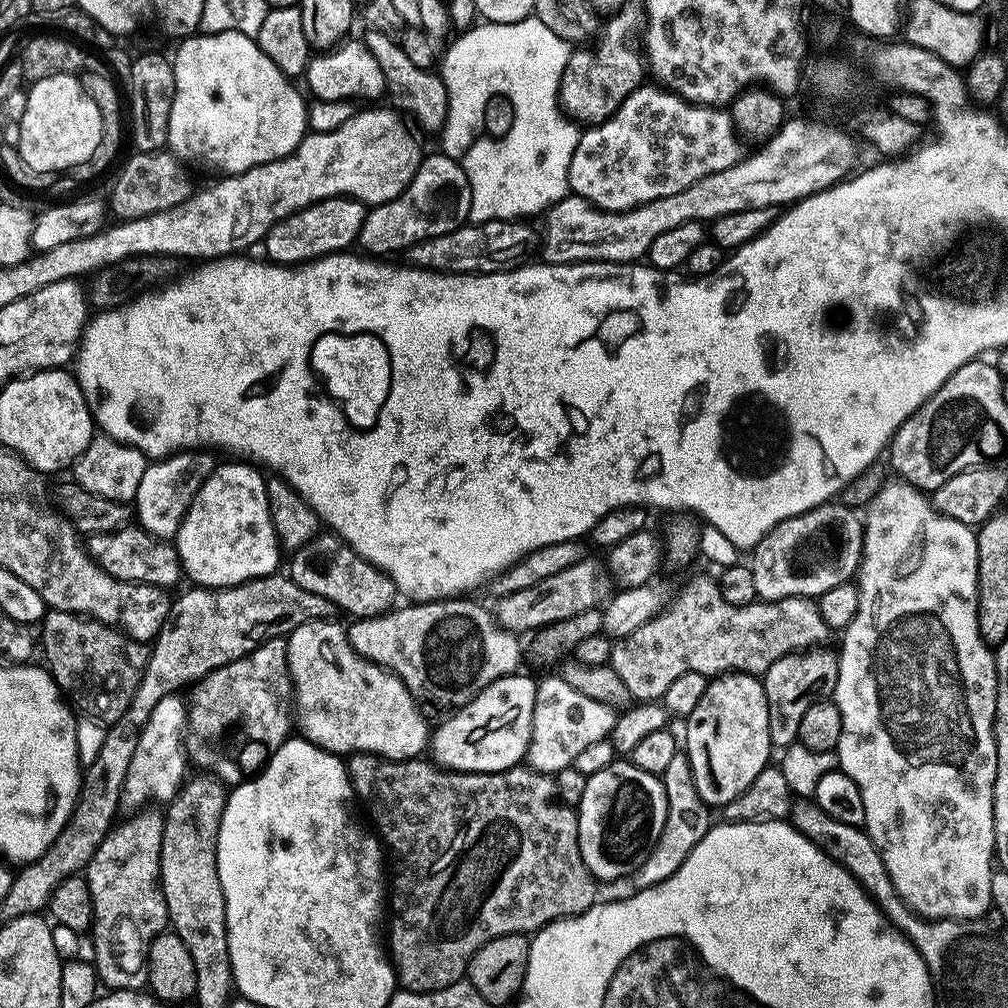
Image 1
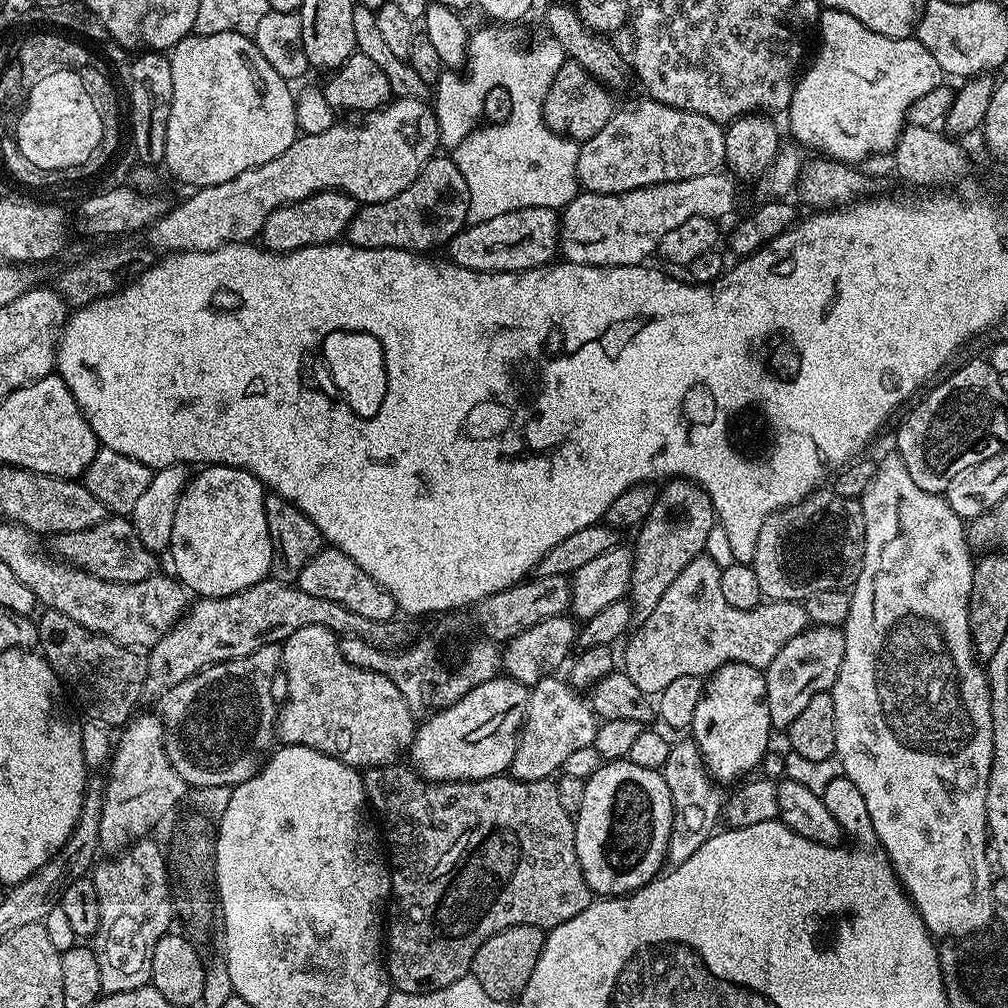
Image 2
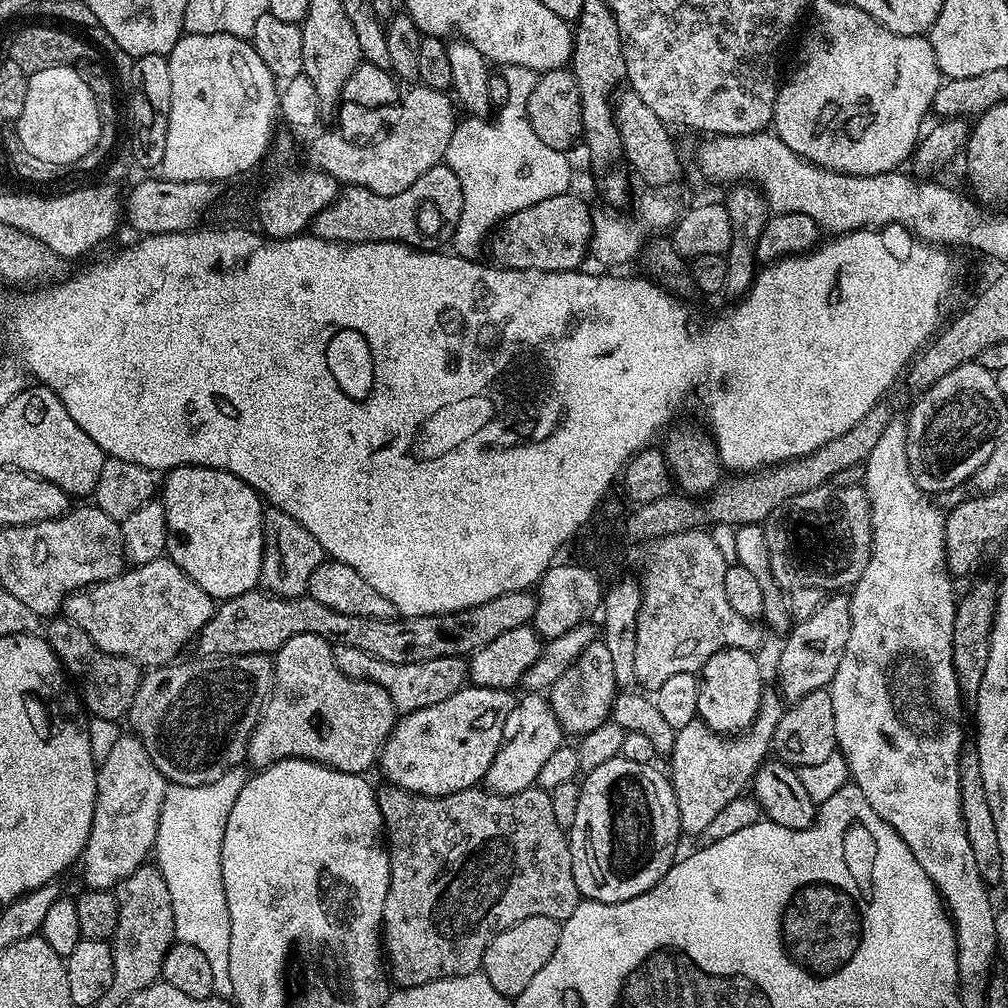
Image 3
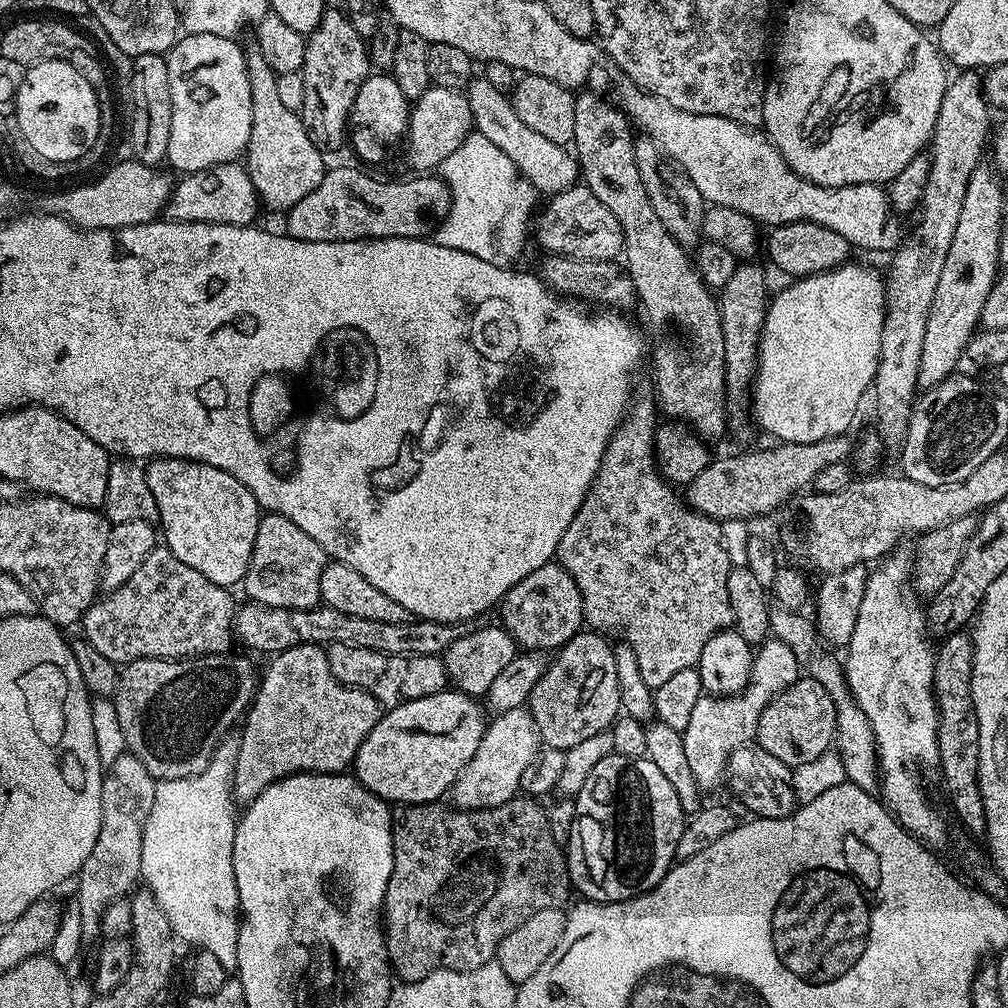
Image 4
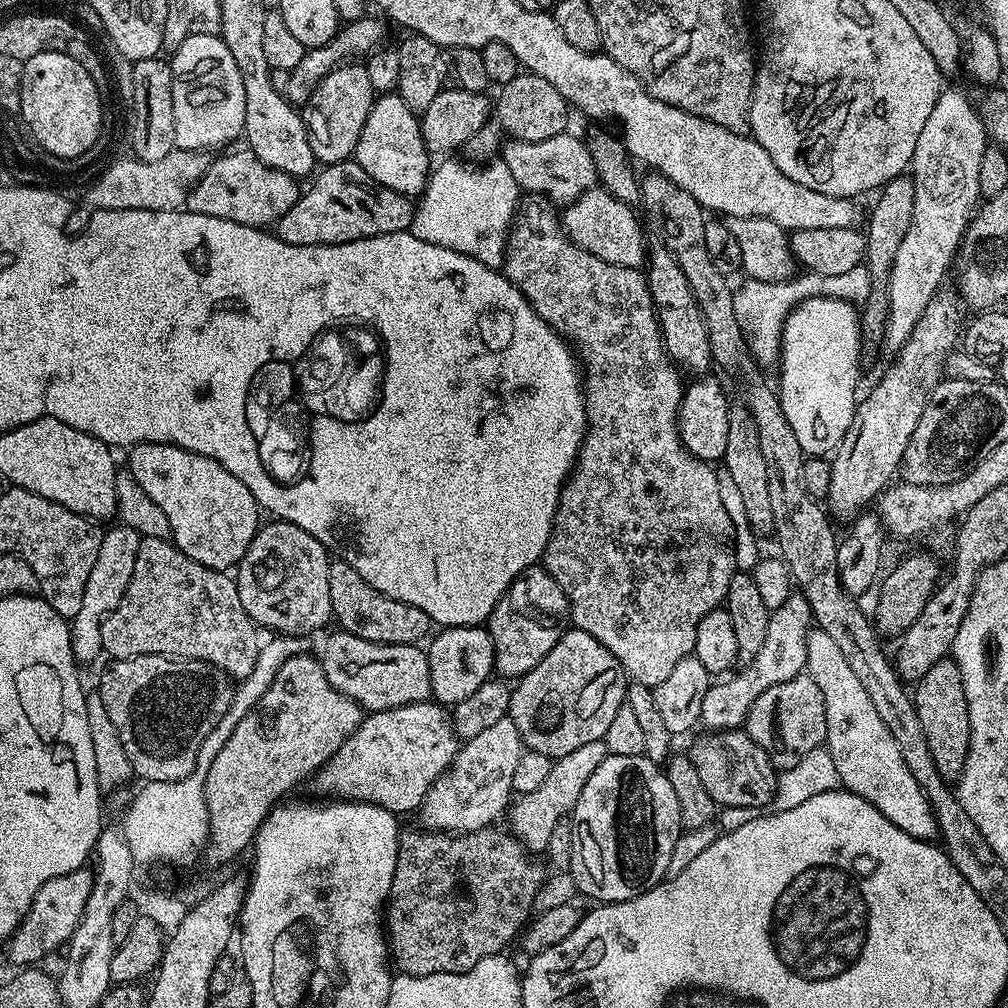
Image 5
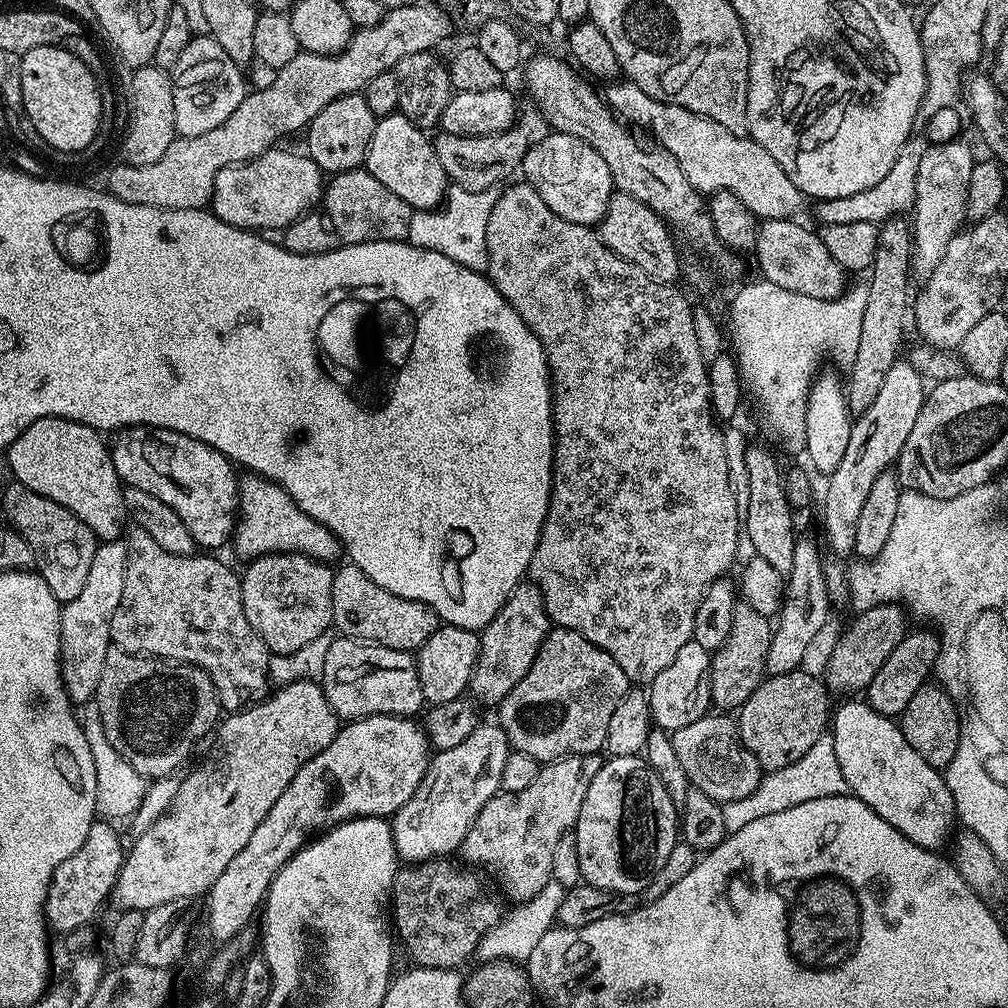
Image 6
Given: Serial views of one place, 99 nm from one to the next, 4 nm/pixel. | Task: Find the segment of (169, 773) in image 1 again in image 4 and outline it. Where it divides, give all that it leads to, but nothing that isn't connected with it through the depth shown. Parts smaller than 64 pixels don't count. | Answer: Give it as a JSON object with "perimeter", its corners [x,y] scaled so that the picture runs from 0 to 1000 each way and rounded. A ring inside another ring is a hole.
{"perimeter":[[[130,748],[118,750],[106,759],[101,780],[101,823],[97,835],[93,835],[93,843],[89,843],[89,851],[85,851],[73,873],[73,891],[81,905],[84,934],[90,935],[99,929],[101,903],[105,903],[109,895],[124,892],[140,872],[142,821],[153,798],[155,778],[149,764]]]}

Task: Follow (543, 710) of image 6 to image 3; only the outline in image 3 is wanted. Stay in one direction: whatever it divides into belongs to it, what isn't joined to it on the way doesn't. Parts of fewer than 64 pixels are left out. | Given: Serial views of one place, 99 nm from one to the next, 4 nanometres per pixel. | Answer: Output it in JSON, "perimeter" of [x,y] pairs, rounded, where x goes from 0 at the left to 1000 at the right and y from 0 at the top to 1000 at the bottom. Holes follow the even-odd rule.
{"perimeter":[[[592,637],[581,641],[581,645],[573,649],[569,661],[565,661],[565,665],[562,665],[562,669],[550,677],[546,685],[546,697],[550,708],[560,719],[561,727],[572,726],[572,731],[578,732],[582,726],[593,724],[593,720],[604,713],[612,686],[605,645],[601,645],[599,638]]]}

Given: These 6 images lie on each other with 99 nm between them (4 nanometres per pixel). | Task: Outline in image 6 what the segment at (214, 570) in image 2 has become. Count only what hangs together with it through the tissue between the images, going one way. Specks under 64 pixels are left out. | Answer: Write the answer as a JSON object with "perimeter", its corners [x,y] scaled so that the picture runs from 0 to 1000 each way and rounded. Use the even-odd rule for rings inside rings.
{"perimeter":[[[124,425],[115,435],[109,440],[113,466],[126,483],[145,486],[145,490],[153,490],[153,494],[165,498],[185,518],[185,526],[188,526],[195,545],[214,546],[210,544],[229,537],[236,515],[236,468],[229,456],[199,437],[164,425]]]}

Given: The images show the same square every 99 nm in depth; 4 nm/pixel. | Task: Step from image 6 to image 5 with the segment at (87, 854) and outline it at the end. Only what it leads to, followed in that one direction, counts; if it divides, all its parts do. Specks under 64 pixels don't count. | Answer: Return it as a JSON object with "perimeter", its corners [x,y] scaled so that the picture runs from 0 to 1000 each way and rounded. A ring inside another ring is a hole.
{"perimeter":[[[87,859],[47,873],[38,883],[38,887],[34,887],[30,903],[16,921],[16,926],[7,934],[9,954],[20,956],[16,958],[36,958],[44,954],[40,952],[46,951],[51,944],[56,944],[59,940],[61,943],[73,927],[81,911],[81,903],[85,903],[85,894],[89,891],[92,879],[93,865]]]}

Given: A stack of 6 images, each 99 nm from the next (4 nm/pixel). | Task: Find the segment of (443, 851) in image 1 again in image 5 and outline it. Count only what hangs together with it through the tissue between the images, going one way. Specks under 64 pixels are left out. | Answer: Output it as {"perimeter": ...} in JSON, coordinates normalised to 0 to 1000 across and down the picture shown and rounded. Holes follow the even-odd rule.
{"perimeter":[[[417,819],[412,820],[402,820],[398,824],[395,851],[391,859],[391,871],[387,875],[387,883],[383,894],[383,932],[387,938],[388,951],[391,953],[392,959],[403,968],[422,968],[423,966],[438,966],[439,964],[465,964],[470,958],[474,958],[474,954],[478,954],[478,950],[497,947],[503,941],[500,939],[511,929],[513,932],[517,928],[518,922],[525,916],[526,910],[533,900],[535,883],[542,874],[541,858],[539,856],[536,858],[532,854],[535,852],[525,845],[520,840],[520,836],[508,828],[507,824],[500,822],[499,825],[496,819],[485,819],[473,825],[458,825],[455,827],[422,823]]]}

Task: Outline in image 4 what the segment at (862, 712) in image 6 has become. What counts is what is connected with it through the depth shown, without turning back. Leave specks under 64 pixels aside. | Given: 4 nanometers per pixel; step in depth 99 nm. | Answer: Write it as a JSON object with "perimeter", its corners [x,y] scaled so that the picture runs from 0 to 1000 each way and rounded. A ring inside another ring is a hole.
{"perimeter":[[[767,602],[766,612],[764,613],[765,630],[769,634],[780,637],[780,641],[784,641],[784,645],[788,645],[797,666],[805,674],[815,680],[819,684],[819,688],[823,688],[823,692],[829,701],[827,742],[835,752],[835,760],[841,769],[840,777],[849,778],[855,784],[868,787],[871,782],[871,755],[869,753],[867,724],[863,720],[859,708],[855,708],[855,704],[843,688],[834,656],[828,655],[820,647],[822,644],[815,638],[813,628],[810,626],[809,618],[805,614],[797,615],[796,612],[797,610],[786,607],[782,603]]]}

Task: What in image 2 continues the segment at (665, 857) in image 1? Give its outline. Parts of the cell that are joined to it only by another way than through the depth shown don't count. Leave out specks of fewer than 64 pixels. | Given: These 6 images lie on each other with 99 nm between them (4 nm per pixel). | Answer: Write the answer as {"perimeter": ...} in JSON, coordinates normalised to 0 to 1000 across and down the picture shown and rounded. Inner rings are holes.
{"perimeter":[[[686,732],[667,738],[665,752],[661,752],[657,769],[667,793],[667,818],[661,853],[664,858],[670,859],[681,855],[681,851],[685,851],[685,847],[688,847],[688,843],[692,843],[692,839],[699,837],[711,824],[720,790],[717,785],[713,786],[715,783],[702,769],[702,763],[690,742],[690,735]]]}

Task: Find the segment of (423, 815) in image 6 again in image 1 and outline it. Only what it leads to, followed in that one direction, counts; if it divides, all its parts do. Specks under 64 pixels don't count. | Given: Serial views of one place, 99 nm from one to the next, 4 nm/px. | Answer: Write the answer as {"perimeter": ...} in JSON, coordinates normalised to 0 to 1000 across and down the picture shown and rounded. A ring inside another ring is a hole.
{"perimeter":[[[559,670],[544,671],[540,676],[537,674],[532,681],[528,732],[522,751],[523,761],[529,762],[531,766],[543,766],[545,768],[568,761],[573,748],[577,748],[577,744],[581,744],[581,740],[585,740],[585,736],[593,736],[606,731],[612,709],[612,703],[601,696],[581,692],[581,688],[573,688],[573,685],[569,685],[569,681],[565,681],[565,677],[562,677]]]}

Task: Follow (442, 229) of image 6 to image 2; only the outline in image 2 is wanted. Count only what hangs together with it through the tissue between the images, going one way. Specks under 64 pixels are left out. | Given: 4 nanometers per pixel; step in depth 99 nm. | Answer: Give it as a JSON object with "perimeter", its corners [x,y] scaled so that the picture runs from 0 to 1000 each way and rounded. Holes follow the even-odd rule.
{"perimeter":[[[469,31],[464,42],[462,70],[457,73],[452,69],[442,69],[431,84],[431,110],[438,144],[441,148],[453,146],[450,158],[454,169],[458,169],[458,177],[462,177],[462,188],[466,188],[464,222],[477,222],[486,216],[494,216],[494,212],[519,206],[558,208],[567,199],[563,195],[563,155],[556,155],[552,147],[544,147],[544,139],[540,139],[540,131],[544,128],[540,120],[540,93],[546,81],[550,81],[550,73],[554,73],[557,63],[562,59],[555,44],[543,43],[536,44],[533,48],[511,48],[488,32]],[[490,85],[506,89],[509,101],[506,117],[502,117],[502,121],[497,123],[484,123],[473,131],[468,131],[472,127],[472,122],[477,122],[480,114],[482,89],[490,89]]]}

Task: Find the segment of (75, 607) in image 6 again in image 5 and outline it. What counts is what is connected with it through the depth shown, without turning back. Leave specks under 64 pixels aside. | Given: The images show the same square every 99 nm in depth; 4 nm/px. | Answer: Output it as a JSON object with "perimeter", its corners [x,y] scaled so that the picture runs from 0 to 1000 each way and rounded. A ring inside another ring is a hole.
{"perimeter":[[[116,519],[115,524],[106,525],[101,534],[101,542],[97,546],[97,555],[93,557],[93,565],[89,565],[89,573],[85,573],[85,589],[81,589],[81,605],[70,612],[71,648],[76,656],[91,655],[101,647],[100,614],[113,606],[121,597],[125,585],[129,581],[129,573],[133,569],[133,562],[137,558],[137,546],[141,533],[124,520]]]}

